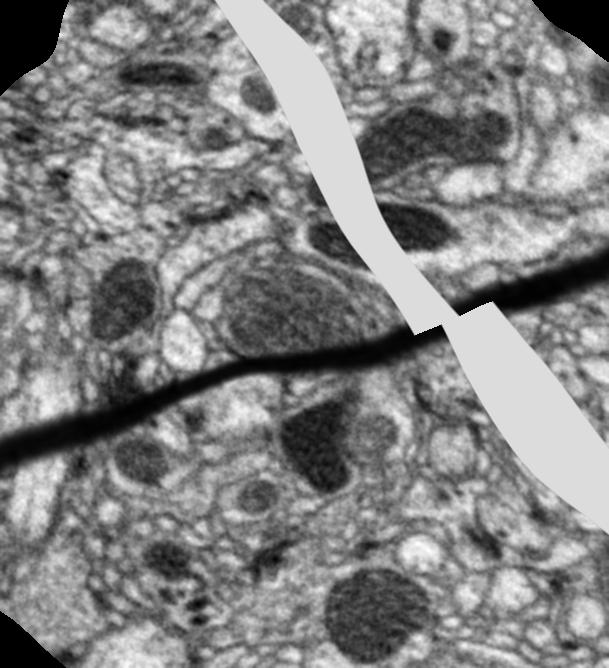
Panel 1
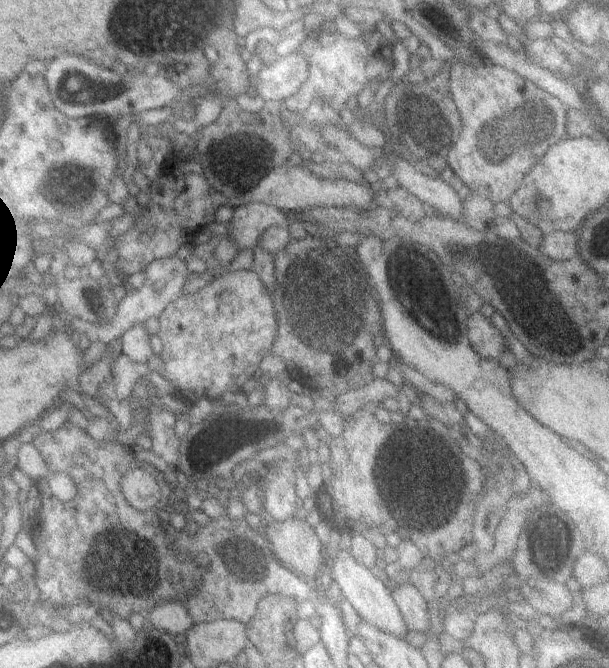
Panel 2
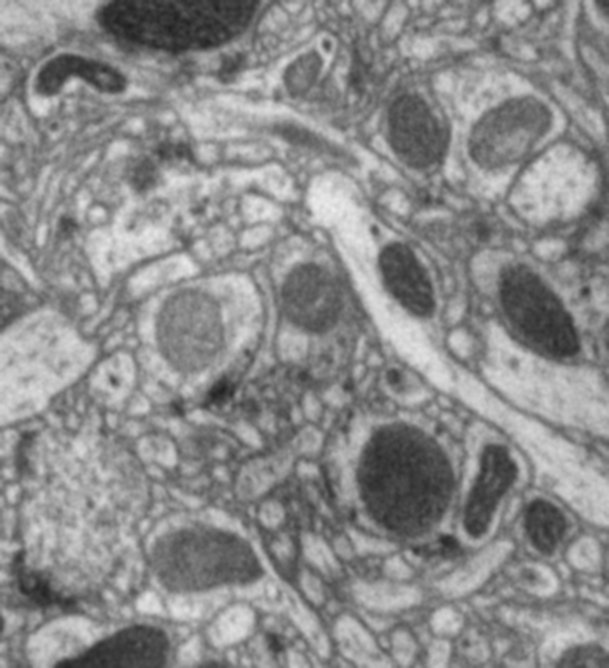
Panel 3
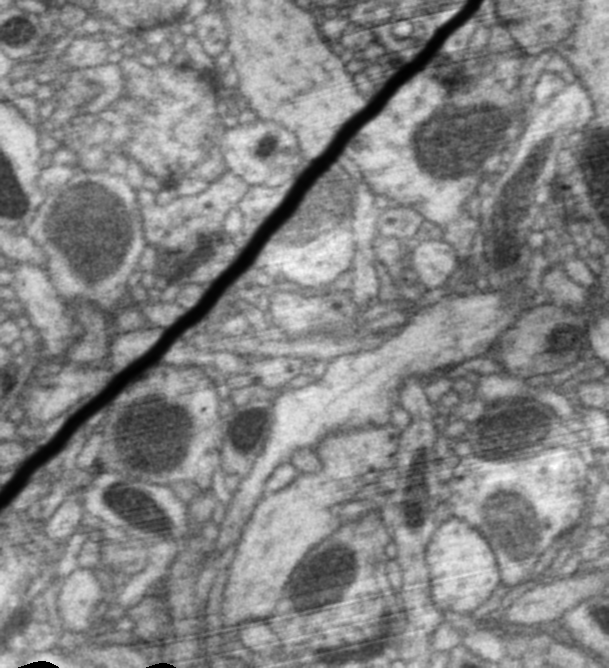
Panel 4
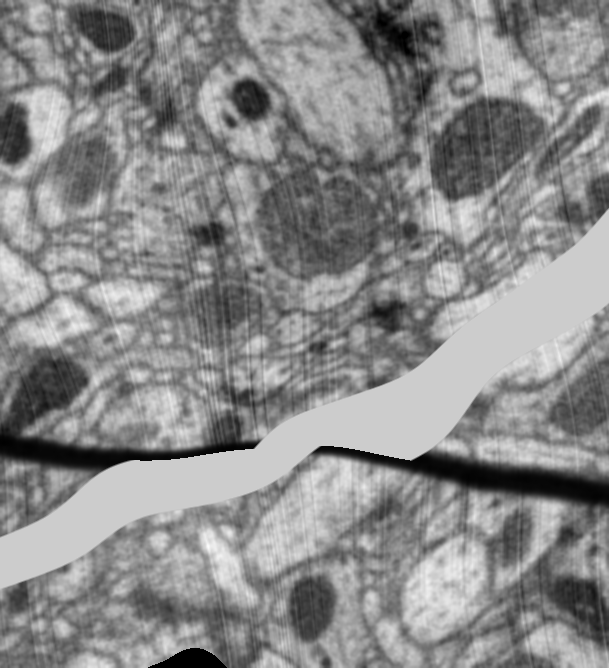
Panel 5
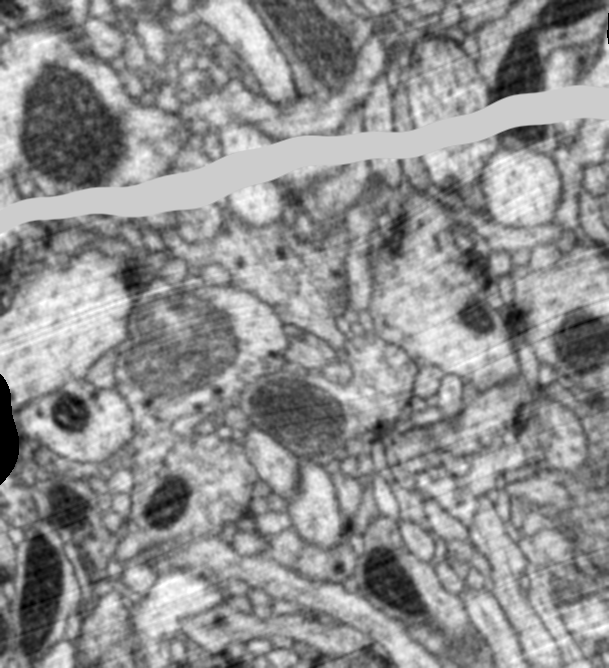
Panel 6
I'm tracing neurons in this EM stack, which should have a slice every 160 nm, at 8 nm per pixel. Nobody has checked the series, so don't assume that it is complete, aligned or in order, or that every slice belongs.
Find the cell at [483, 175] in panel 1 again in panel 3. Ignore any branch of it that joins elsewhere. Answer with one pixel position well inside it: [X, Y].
[463, 346]

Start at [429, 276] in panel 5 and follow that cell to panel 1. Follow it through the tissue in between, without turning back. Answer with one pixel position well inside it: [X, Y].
[181, 342]

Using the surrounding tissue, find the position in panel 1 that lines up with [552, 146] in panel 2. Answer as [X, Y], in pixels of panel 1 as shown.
[323, 26]

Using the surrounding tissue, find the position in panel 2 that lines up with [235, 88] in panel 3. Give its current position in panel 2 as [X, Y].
[217, 88]

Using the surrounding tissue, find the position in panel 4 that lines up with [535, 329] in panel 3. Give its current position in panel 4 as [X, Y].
[313, 567]

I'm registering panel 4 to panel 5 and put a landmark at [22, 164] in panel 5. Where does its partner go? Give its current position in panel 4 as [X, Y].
[32, 212]

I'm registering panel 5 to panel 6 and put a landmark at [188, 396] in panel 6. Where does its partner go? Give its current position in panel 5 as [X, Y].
[260, 228]

